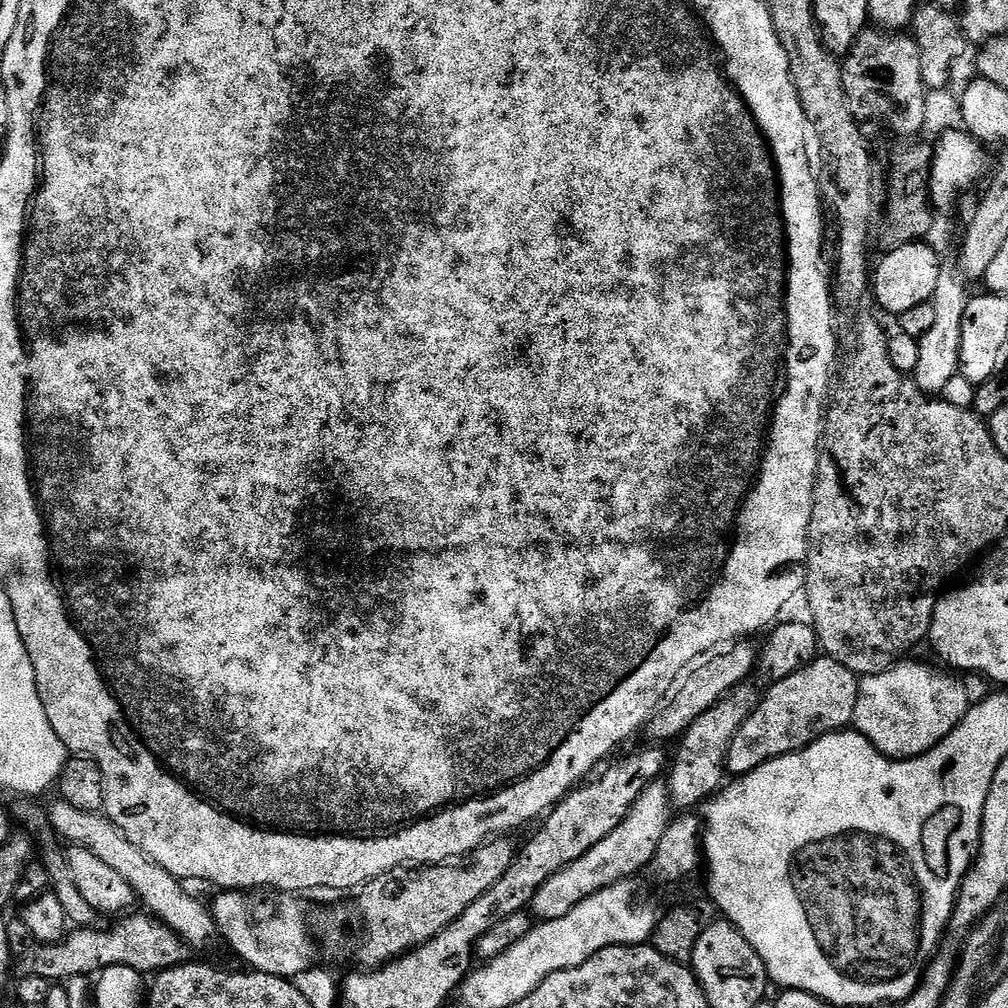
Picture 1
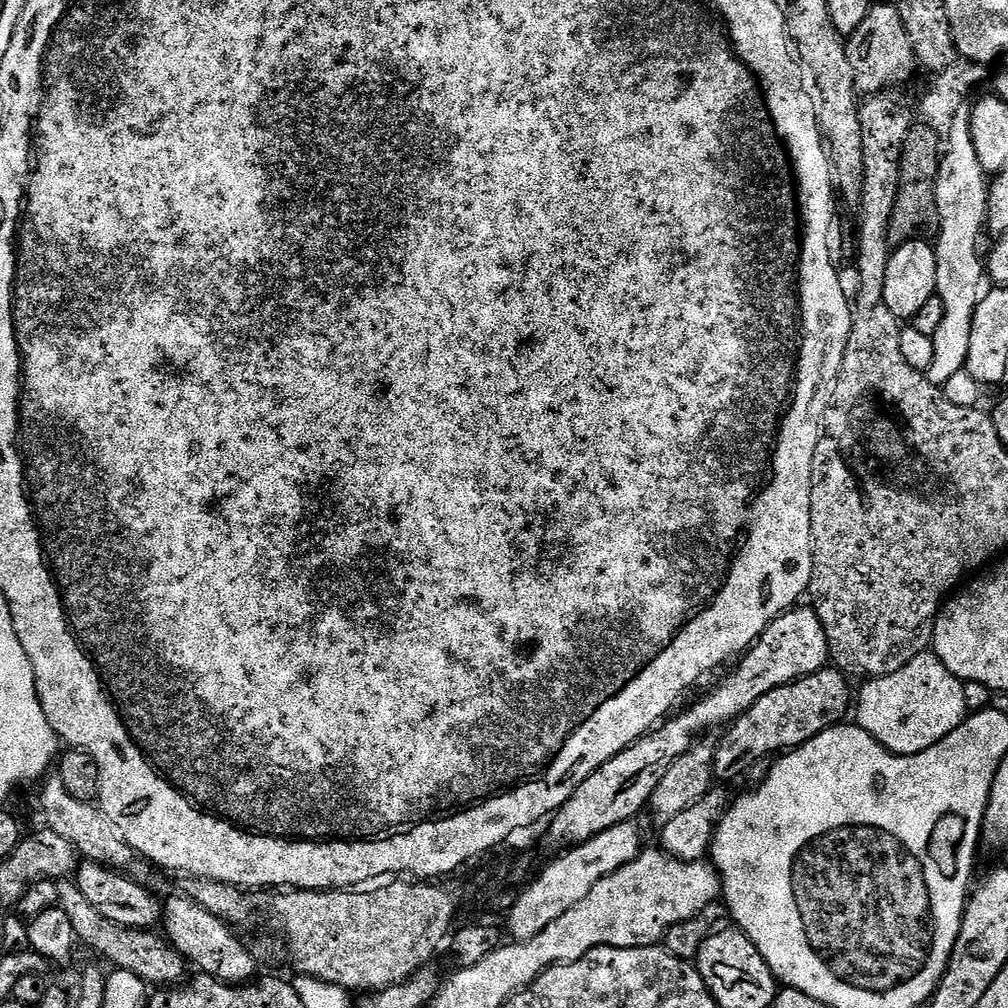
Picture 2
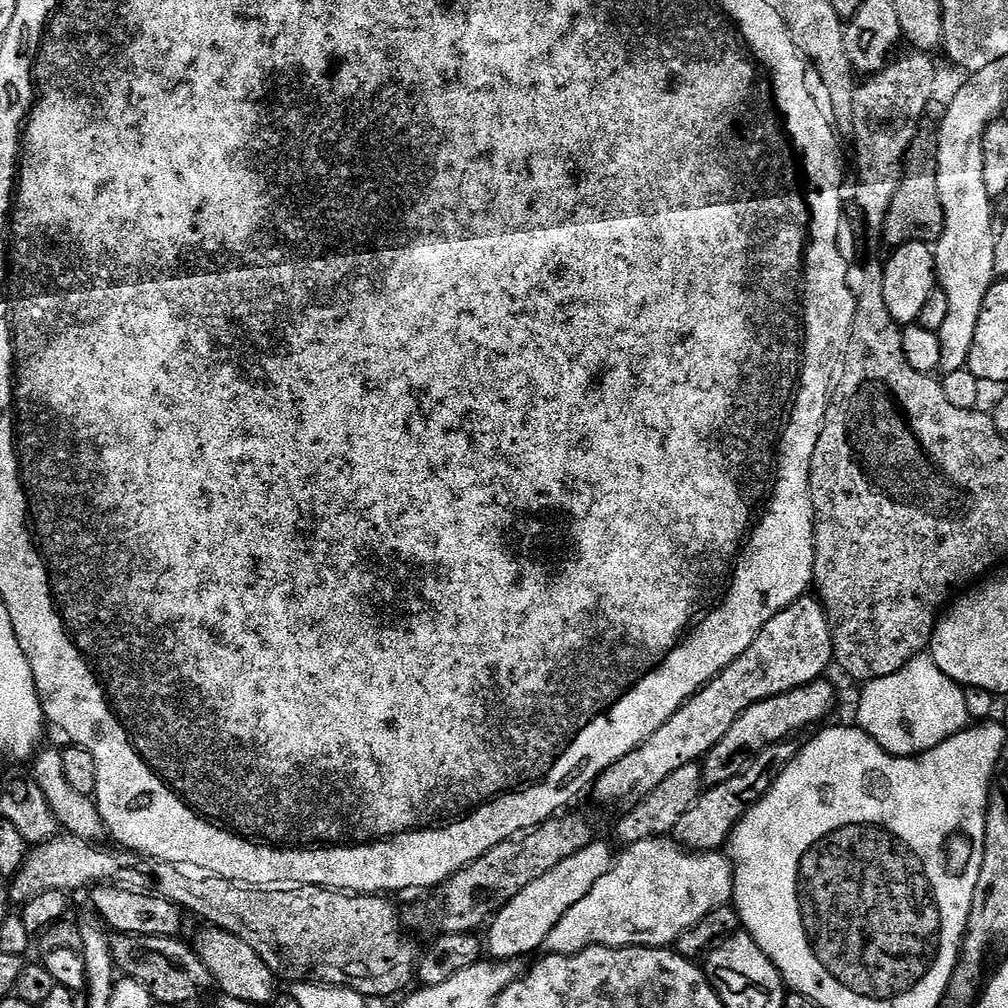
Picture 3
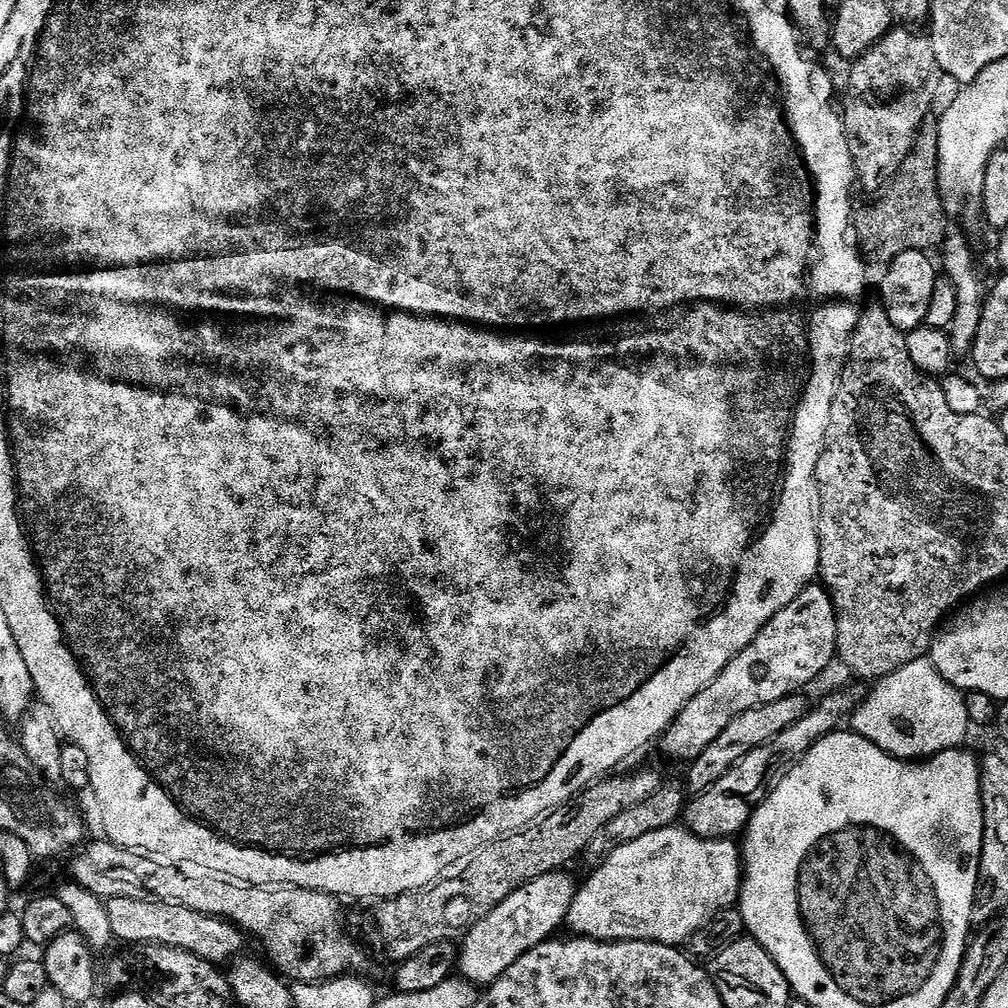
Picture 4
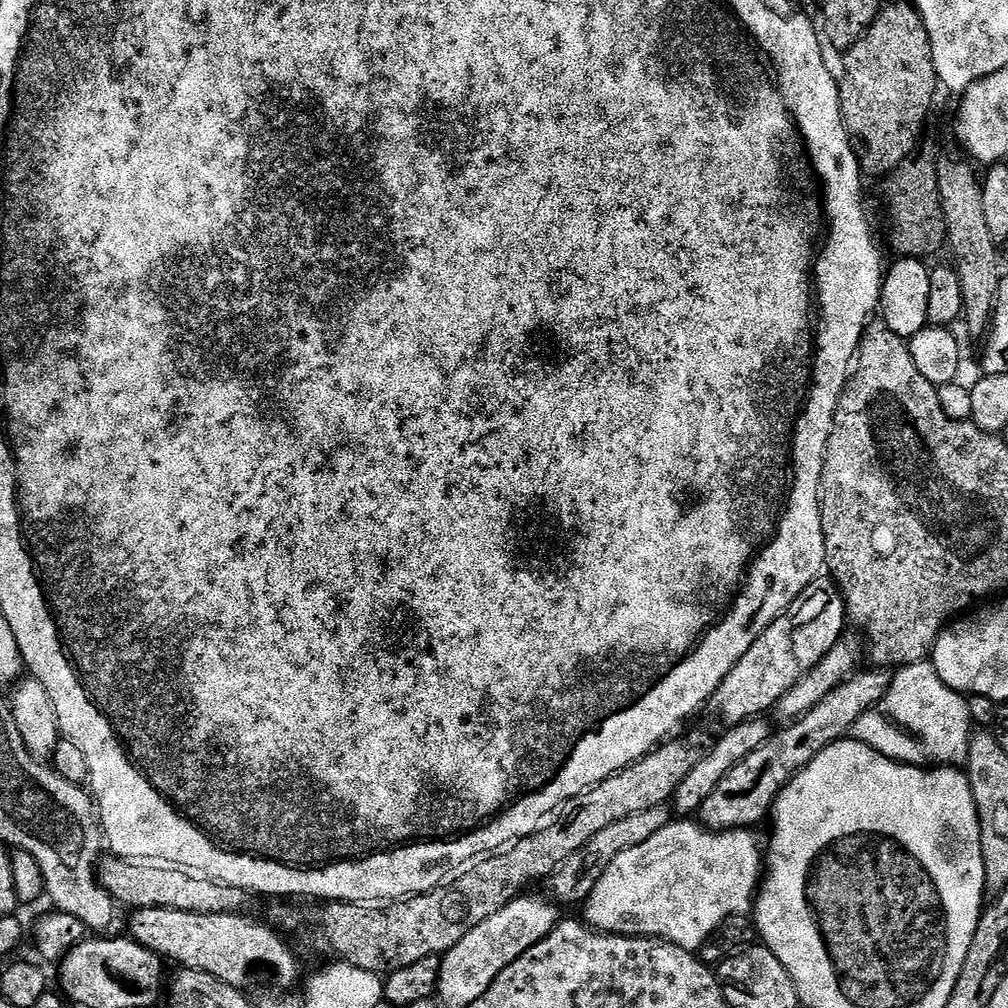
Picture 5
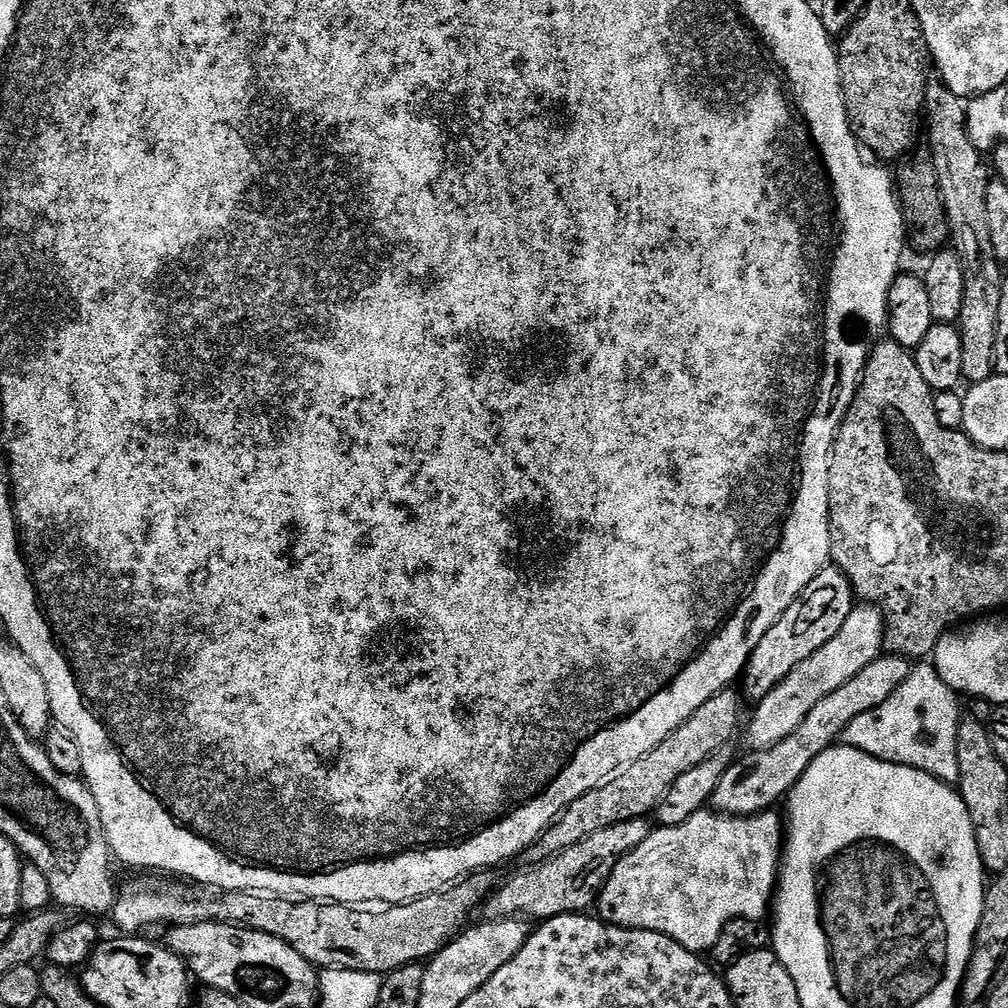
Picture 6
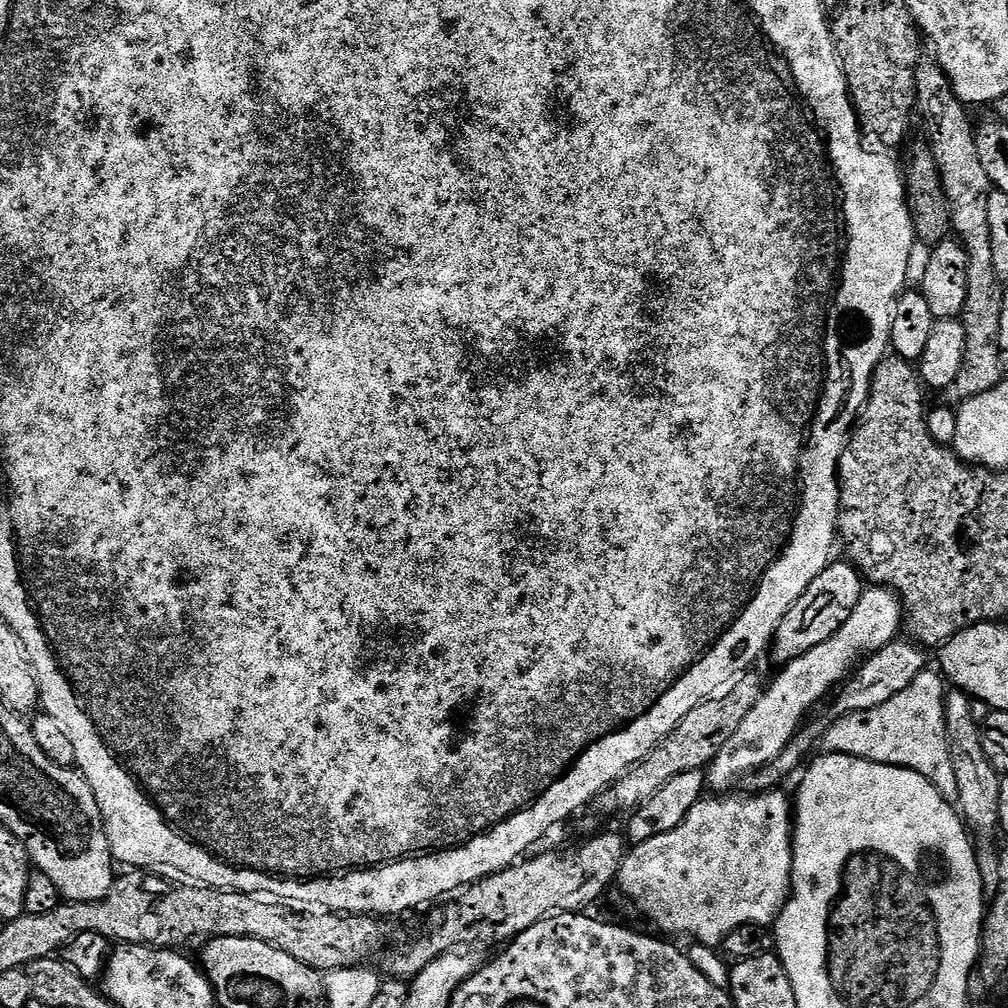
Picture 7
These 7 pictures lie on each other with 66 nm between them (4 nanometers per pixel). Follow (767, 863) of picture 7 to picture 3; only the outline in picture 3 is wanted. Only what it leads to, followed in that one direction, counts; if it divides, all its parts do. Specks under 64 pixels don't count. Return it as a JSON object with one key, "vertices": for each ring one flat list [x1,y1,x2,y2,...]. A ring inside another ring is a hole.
{"vertices":[[672,838,643,840,637,844,627,845,623,851,621,856,619,853,615,857,610,871,602,874,602,878,598,878,598,882,594,882,594,890,590,890,590,894,586,894,586,898,582,898,582,902,570,906,570,910,566,910,566,914,562,914,562,918,558,918,558,926,554,926,554,930,550,930,544,943,543,951,545,953,554,956,573,956,587,948,667,948,675,945,683,932,690,930,698,922,702,922,702,918,706,918,706,914,710,914,716,908,725,907,732,899,732,862,723,851,689,852,688,849,681,848]]}

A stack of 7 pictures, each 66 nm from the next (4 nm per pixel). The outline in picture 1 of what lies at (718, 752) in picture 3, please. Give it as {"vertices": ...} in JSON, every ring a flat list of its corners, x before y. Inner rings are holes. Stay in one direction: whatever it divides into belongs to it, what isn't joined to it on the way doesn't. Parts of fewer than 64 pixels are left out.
{"vertices":[[820,654,814,662,810,662,802,670,790,674,786,678,769,683,760,697,760,705,742,722,738,734,734,734,734,742,730,742,730,750,726,754,726,768,733,777,744,776,753,772,758,766,770,762,779,756,791,752,800,752,807,744,814,743,832,732,847,729,854,718,854,706,858,702,858,690,861,677,855,676,842,662]]}

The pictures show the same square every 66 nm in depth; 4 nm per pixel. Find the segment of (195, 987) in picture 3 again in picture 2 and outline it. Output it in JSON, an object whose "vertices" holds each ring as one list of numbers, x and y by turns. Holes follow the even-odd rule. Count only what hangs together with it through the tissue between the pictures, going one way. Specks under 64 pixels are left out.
{"vertices":[[65,878,58,883,58,907,66,910,70,917,70,926,74,926,74,934,81,945,93,948,100,956,105,956,112,963,113,969,130,974,138,974,144,983,149,986,176,986,185,979,184,968,186,961,184,955,173,948,163,935,143,928,123,928,110,918,102,918,90,901,78,890,75,879],[184,976,184,977,183,977],[156,984,156,985,155,985]]}

